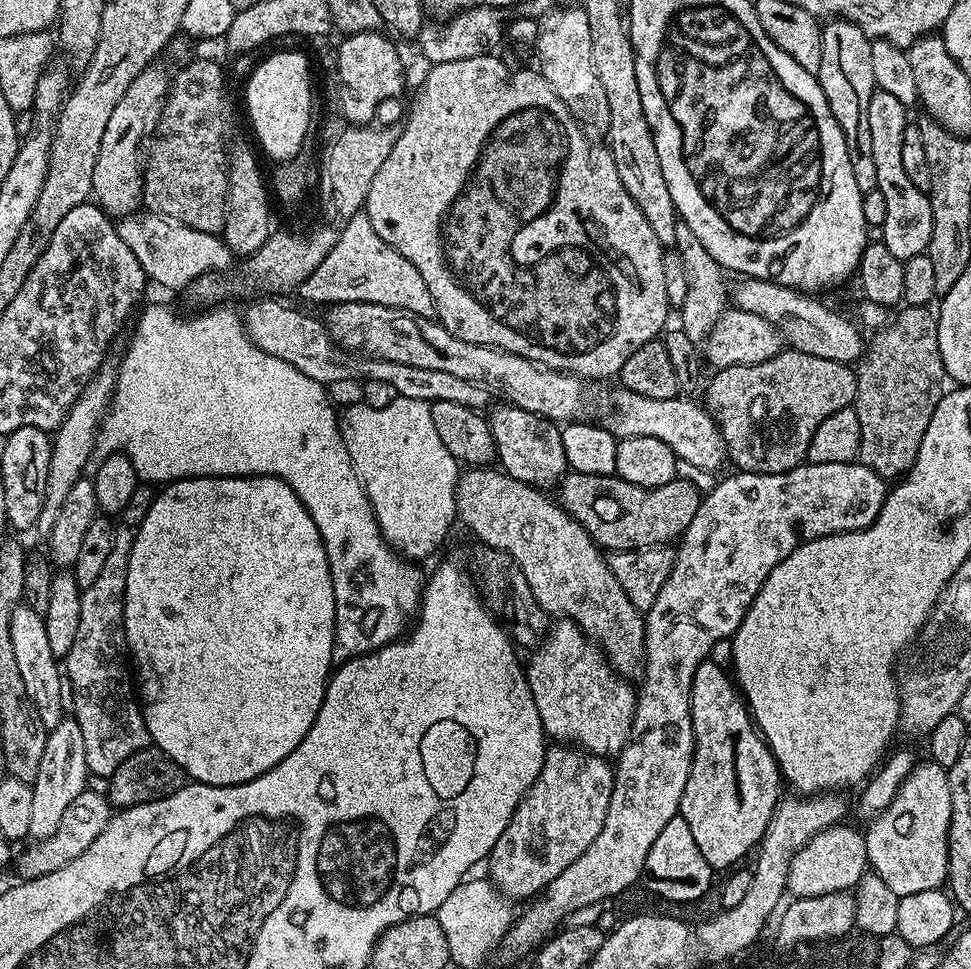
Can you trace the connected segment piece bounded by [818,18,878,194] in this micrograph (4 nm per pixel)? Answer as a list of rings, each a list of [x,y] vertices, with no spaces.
[[[843,18],[829,19],[821,27],[820,37],[822,38],[822,62],[820,63],[818,79],[822,86],[822,94],[826,94],[826,102],[846,138],[852,157],[854,182],[858,182],[858,190],[863,194],[874,190],[878,182],[878,174],[874,170],[874,154],[870,150],[870,126],[866,122],[866,106],[870,106],[870,94],[877,89],[874,82],[874,70],[870,63],[872,40],[857,24]]]

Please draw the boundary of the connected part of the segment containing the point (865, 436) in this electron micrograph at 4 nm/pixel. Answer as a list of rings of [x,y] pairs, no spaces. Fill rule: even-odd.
[[[905,305],[901,307],[893,317],[892,323],[889,325],[887,330],[877,331],[873,342],[871,340],[867,354],[863,361],[862,370],[859,369],[857,373],[856,381],[856,396],[853,400],[852,407],[855,410],[856,417],[859,420],[859,450],[857,457],[859,463],[864,464],[867,468],[871,469],[872,472],[878,473],[885,480],[891,480],[905,475],[909,469],[912,468],[914,461],[917,460],[918,449],[922,442],[922,437],[926,432],[926,427],[930,424],[930,418],[933,417],[934,410],[937,409],[938,402],[944,396],[946,391],[947,372],[945,370],[945,364],[942,362],[941,346],[938,345],[938,330],[935,313],[929,307],[914,307],[912,305]]]

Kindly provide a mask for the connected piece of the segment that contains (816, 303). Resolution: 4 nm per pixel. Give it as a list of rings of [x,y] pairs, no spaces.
[[[753,276],[736,278],[730,284],[730,300],[735,307],[742,309],[743,312],[756,314],[758,318],[764,318],[770,322],[780,333],[783,343],[793,352],[810,354],[814,358],[830,358],[830,362],[838,362],[845,366],[855,365],[855,360],[859,361],[866,352],[866,340],[864,342],[861,329],[857,327],[851,319],[847,320],[840,312],[831,312],[826,305],[810,294],[803,294],[792,288],[786,288],[781,284],[776,284],[772,280],[759,280]]]

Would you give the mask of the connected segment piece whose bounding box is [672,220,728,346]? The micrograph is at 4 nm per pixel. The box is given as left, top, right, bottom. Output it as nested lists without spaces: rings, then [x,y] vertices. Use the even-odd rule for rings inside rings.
[[[678,220],[676,222],[672,244],[682,261],[682,271],[685,272],[686,281],[686,299],[678,310],[682,318],[680,328],[698,346],[707,339],[710,330],[727,309],[728,286],[726,280],[724,284],[725,273],[720,264],[710,258],[710,254],[702,242],[698,242],[693,230],[686,226],[684,221]]]

